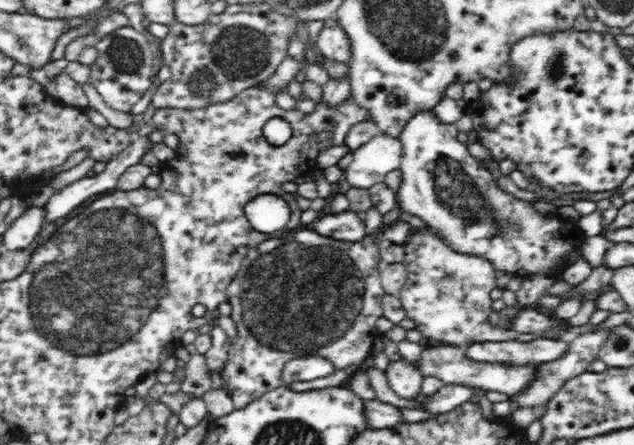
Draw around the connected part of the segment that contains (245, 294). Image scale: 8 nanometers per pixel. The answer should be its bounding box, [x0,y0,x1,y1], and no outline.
[219,229,385,410]

